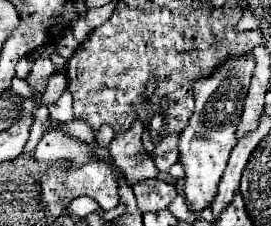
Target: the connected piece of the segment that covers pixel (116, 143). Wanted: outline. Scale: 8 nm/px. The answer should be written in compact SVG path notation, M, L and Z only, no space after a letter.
M134 123L128 131L116 135L108 147L108 153L114 161L114 165L124 173L128 183L150 179L150 177L158 175L152 155L144 151L142 131L144 131L144 125Z

